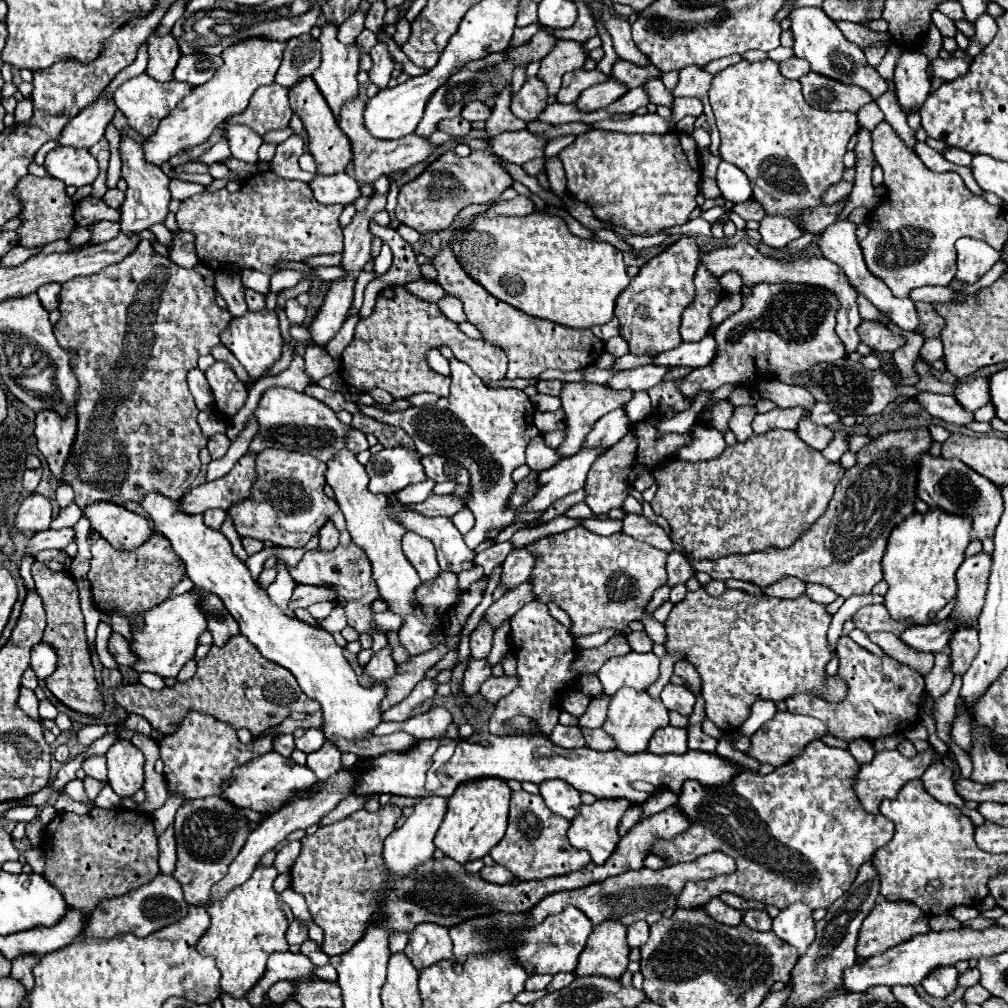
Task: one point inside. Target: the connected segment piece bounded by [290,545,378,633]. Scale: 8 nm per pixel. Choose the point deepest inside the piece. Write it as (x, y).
(346, 568)

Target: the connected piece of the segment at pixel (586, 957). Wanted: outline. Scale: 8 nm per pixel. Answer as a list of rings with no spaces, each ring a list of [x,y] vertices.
[[[610,921],[594,927],[584,951],[580,953],[576,977],[600,975],[606,979],[620,979],[628,967],[630,947],[626,943],[626,927]]]

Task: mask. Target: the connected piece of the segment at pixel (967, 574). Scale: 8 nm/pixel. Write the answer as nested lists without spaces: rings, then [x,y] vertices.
[[[980,553],[968,557],[964,565],[960,565],[956,573],[956,605],[948,619],[956,621],[956,629],[974,627],[980,615],[980,607],[984,605],[984,587],[990,571],[990,555]]]

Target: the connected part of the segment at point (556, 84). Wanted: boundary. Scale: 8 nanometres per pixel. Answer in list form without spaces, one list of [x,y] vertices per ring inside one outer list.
[[[560,41],[558,47],[554,47],[546,59],[542,59],[540,63],[540,71],[538,71],[538,79],[546,83],[548,87],[548,95],[556,95],[560,89],[560,81],[562,75],[568,71],[576,71],[584,65],[586,55],[582,49],[582,43],[578,41]]]

